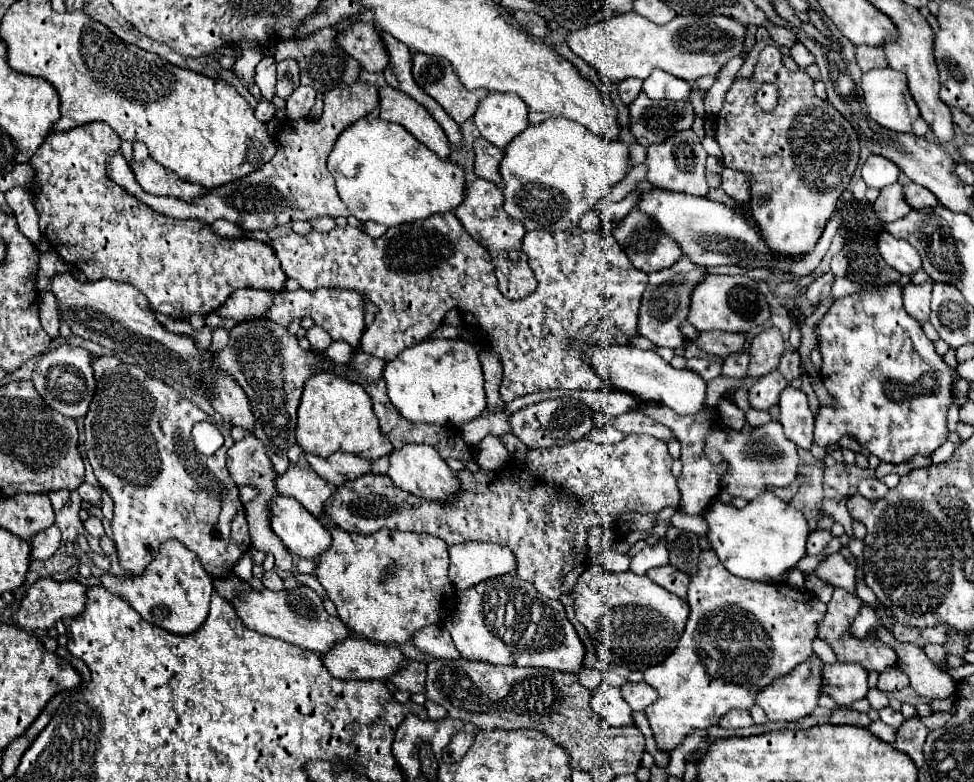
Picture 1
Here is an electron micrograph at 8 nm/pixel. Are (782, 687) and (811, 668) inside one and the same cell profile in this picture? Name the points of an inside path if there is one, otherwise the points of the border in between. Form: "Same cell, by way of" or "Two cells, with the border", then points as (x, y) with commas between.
Same cell, by way of (805, 689)

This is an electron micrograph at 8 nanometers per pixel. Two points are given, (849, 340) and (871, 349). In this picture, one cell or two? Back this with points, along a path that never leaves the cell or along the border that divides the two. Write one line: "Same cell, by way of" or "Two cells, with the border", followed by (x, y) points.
Same cell, by way of (857, 338)

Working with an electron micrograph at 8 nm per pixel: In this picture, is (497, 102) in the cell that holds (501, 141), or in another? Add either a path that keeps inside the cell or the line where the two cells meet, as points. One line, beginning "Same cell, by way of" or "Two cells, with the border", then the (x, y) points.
Same cell, by way of (504, 136), (494, 115)

